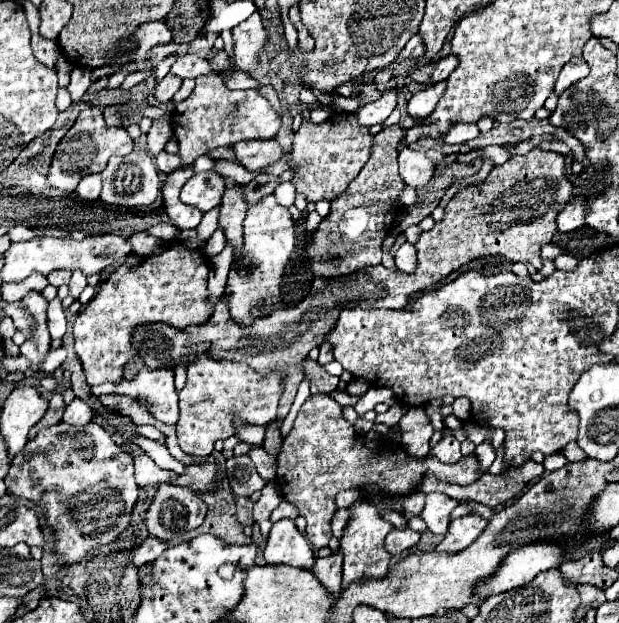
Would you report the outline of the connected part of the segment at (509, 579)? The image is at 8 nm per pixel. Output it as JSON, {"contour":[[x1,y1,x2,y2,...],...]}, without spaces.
{"contour":[[533,543,515,549,501,563,495,577,489,577,487,581,477,585,477,595,489,597,513,587,521,587,529,583,537,573,559,567,563,561,563,553,565,549,557,543]]}

